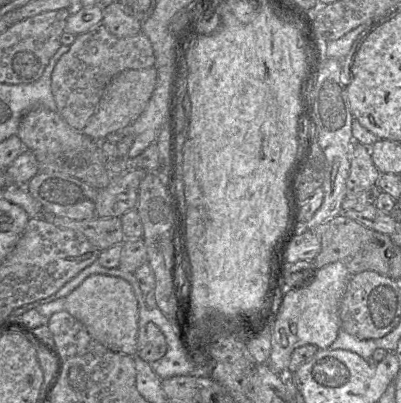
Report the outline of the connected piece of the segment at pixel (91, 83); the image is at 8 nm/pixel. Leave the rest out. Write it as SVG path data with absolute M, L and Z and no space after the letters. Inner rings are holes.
M102 23L76 36L70 49L57 62L52 73L52 93L57 112L74 129L82 131L96 111L104 89L119 73L154 66L155 56L148 37L142 32L120 38Z

